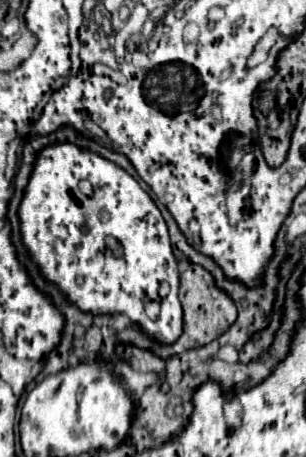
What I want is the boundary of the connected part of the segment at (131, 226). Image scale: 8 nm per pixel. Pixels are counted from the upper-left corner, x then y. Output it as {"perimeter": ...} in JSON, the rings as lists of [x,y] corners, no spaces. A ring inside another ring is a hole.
{"perimeter":[[[53,144],[37,154],[31,182],[27,184],[25,196],[19,206],[19,218],[21,218],[21,236],[27,250],[31,252],[31,258],[37,262],[41,272],[51,282],[55,282],[77,308],[93,314],[99,314],[99,310],[107,310],[109,314],[123,312],[133,322],[137,322],[145,332],[153,334],[159,342],[169,344],[181,336],[179,332],[183,330],[183,310],[177,298],[179,270],[177,258],[173,256],[169,244],[167,224],[159,208],[151,200],[151,196],[123,168],[73,144]],[[81,180],[91,182],[91,186],[95,188],[93,196],[83,196],[83,192],[79,190]],[[109,236],[117,238],[123,256],[115,256],[107,248],[105,238]],[[77,276],[83,276],[85,282],[77,284]],[[147,298],[159,300],[161,304],[161,314],[157,320],[151,320],[145,314],[143,304]]]}

